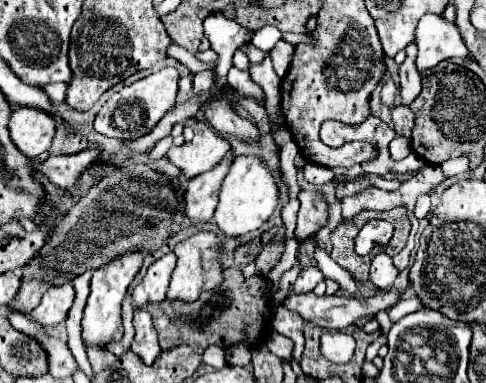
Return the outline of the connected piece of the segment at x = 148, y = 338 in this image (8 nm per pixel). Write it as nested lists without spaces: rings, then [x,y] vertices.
[[[134,310],[134,328],[136,338],[132,342],[132,352],[136,352],[146,364],[152,364],[160,352],[158,332],[154,328],[152,314],[148,310]]]

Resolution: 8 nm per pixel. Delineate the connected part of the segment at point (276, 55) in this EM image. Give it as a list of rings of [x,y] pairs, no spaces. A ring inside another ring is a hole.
[[[280,40],[274,48],[272,48],[272,62],[274,62],[274,70],[280,78],[286,76],[288,68],[290,68],[290,60],[294,54],[294,46],[288,44],[286,40]]]

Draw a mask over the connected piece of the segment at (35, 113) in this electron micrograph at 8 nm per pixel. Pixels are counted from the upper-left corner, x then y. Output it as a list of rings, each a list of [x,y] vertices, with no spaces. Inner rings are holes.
[[[16,108],[8,122],[10,136],[14,144],[30,158],[48,152],[54,132],[56,132],[56,118],[52,114],[42,114],[42,110],[30,108]]]

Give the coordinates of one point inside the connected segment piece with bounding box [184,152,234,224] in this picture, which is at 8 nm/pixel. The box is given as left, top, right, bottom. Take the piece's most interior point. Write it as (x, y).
(201, 197)

